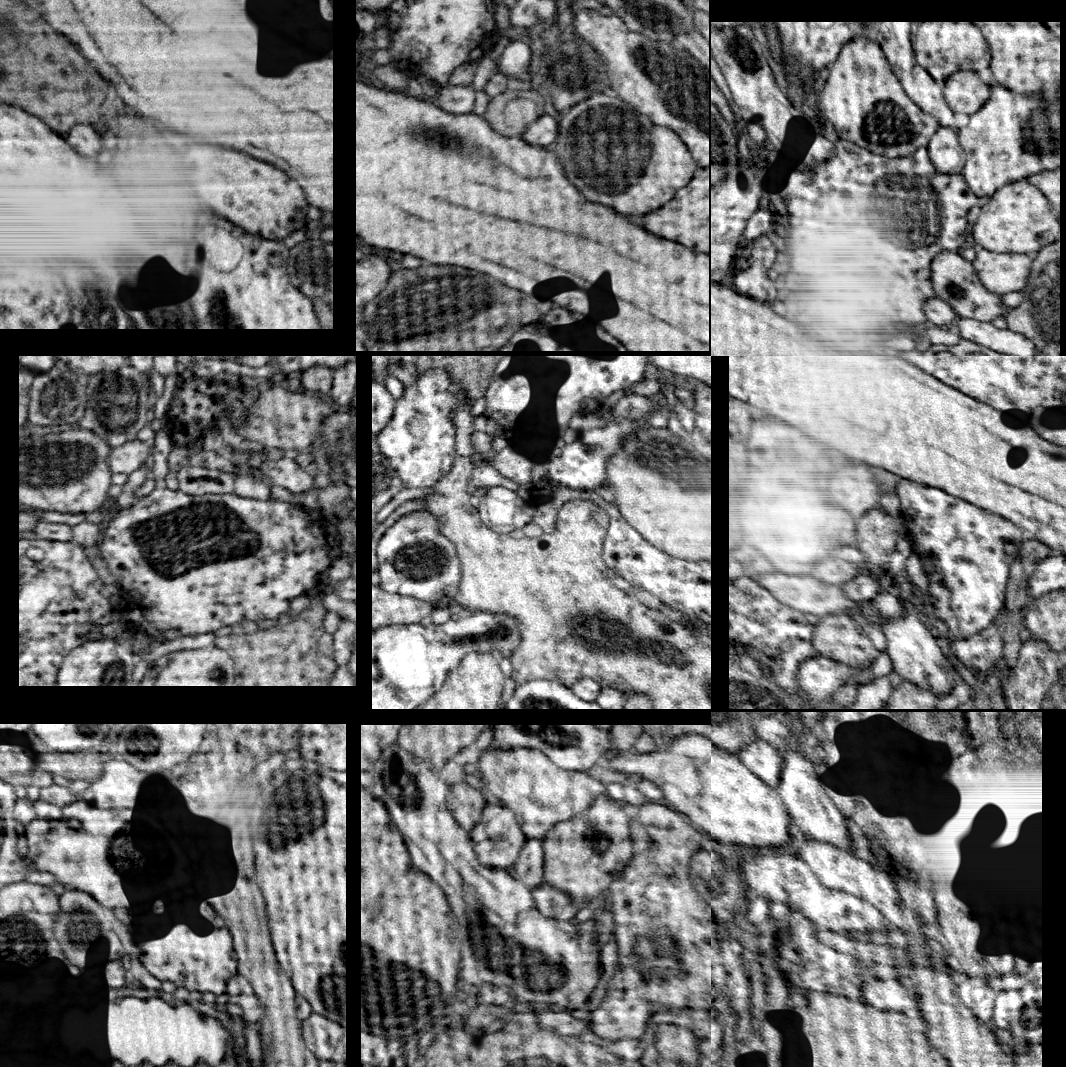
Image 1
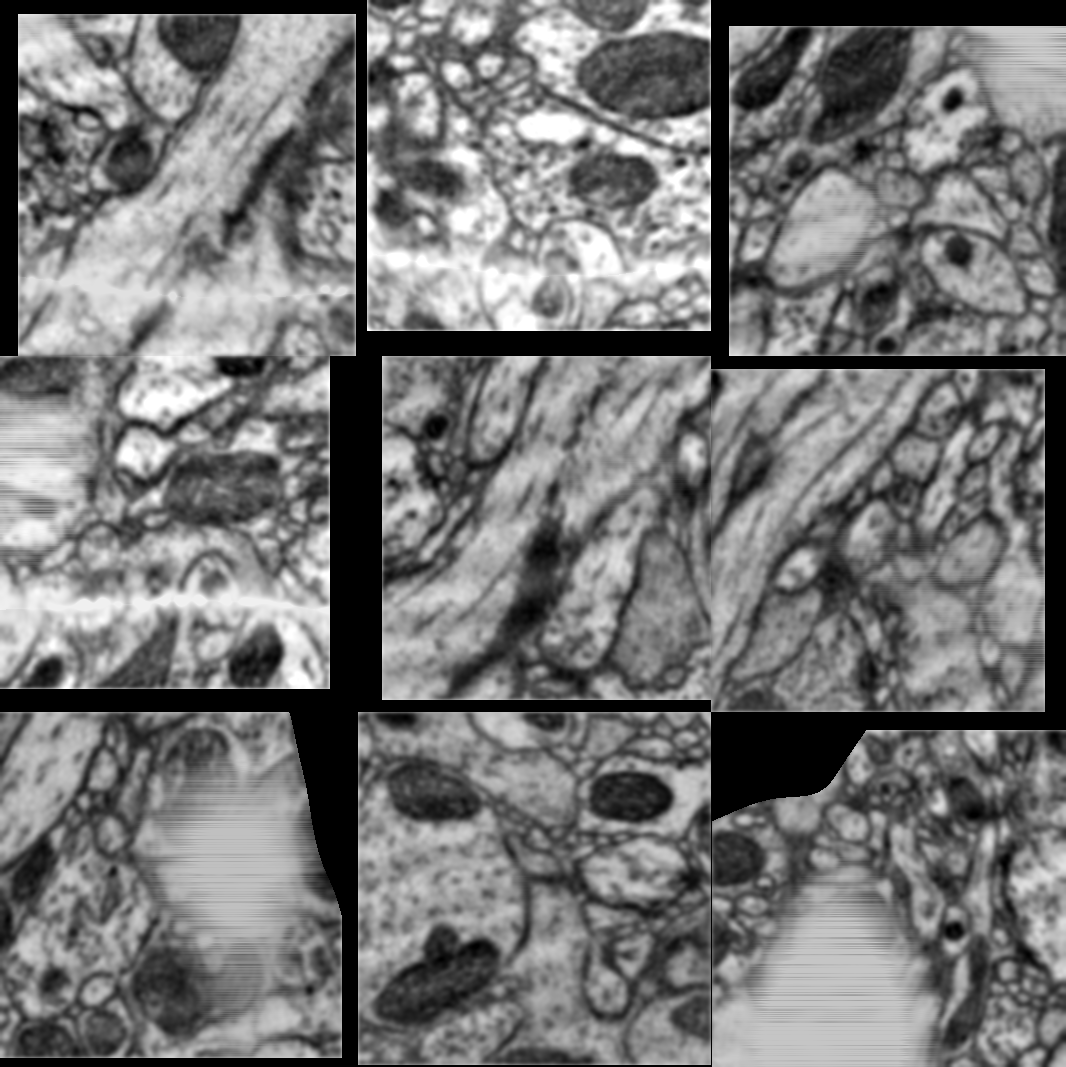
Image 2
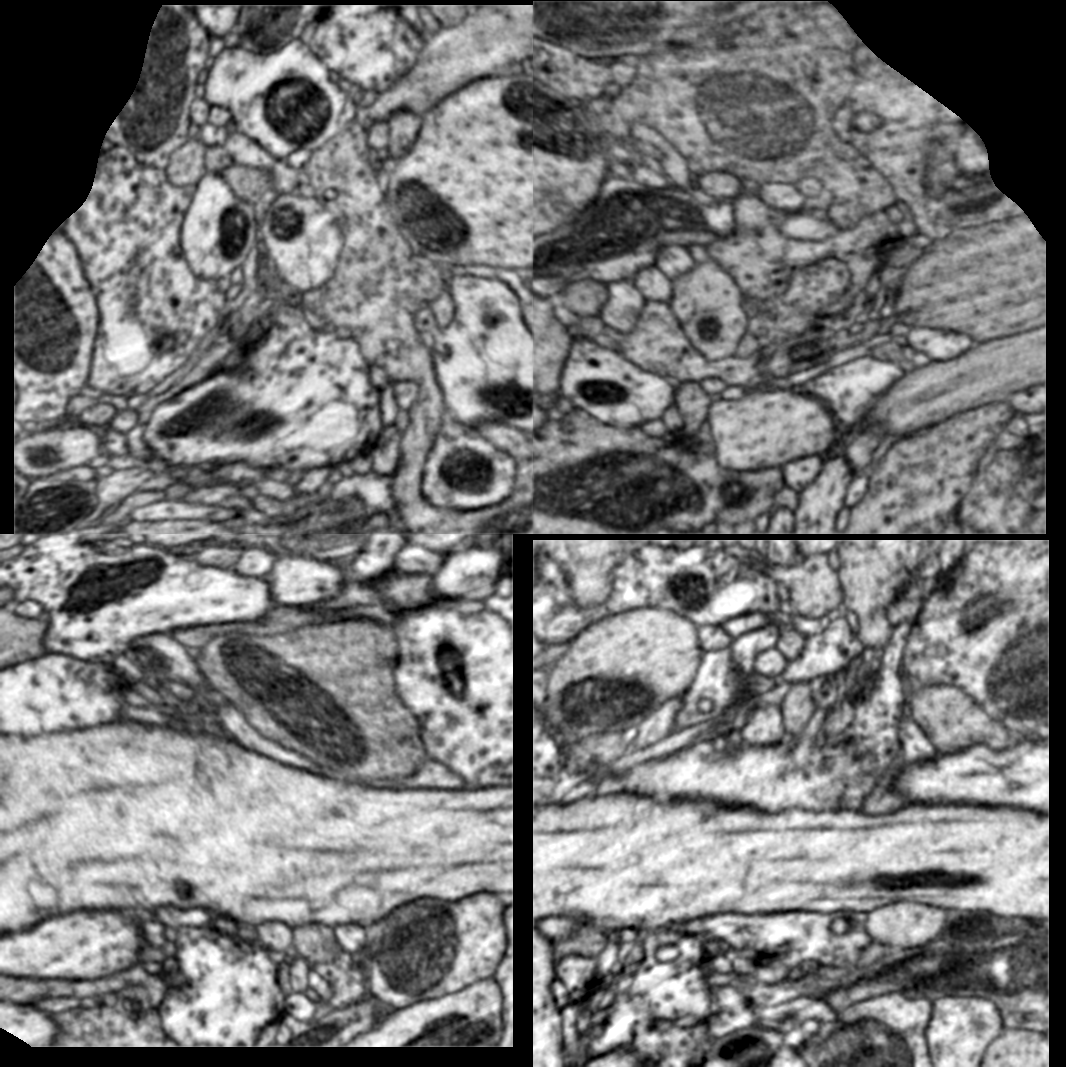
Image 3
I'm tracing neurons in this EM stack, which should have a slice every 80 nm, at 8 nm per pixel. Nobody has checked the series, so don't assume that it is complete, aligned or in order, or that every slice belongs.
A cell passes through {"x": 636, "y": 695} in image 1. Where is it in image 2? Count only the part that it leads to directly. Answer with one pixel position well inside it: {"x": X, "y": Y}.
{"x": 896, "y": 187}

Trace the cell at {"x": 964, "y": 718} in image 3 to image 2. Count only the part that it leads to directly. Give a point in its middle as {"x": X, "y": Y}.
{"x": 780, "y": 628}

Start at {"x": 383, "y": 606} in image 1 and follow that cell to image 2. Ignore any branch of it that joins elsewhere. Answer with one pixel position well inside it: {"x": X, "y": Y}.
{"x": 215, "y": 644}

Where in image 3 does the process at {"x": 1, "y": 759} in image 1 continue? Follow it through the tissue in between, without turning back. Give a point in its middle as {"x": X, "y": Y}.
{"x": 187, "y": 163}

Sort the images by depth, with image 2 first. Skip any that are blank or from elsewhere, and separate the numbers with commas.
2, 3, 1

